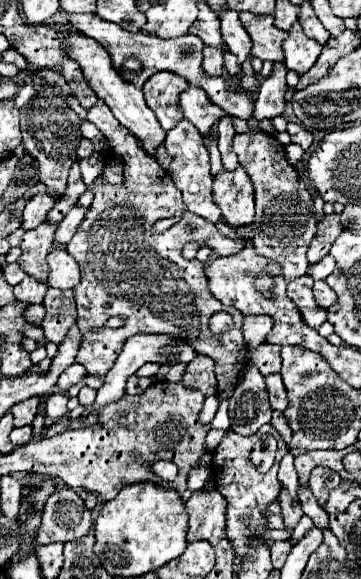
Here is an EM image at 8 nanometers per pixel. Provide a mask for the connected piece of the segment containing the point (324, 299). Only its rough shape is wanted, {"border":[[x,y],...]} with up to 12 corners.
{"border":[[316,281],[316,303],[328,309],[336,301],[326,281]]}

